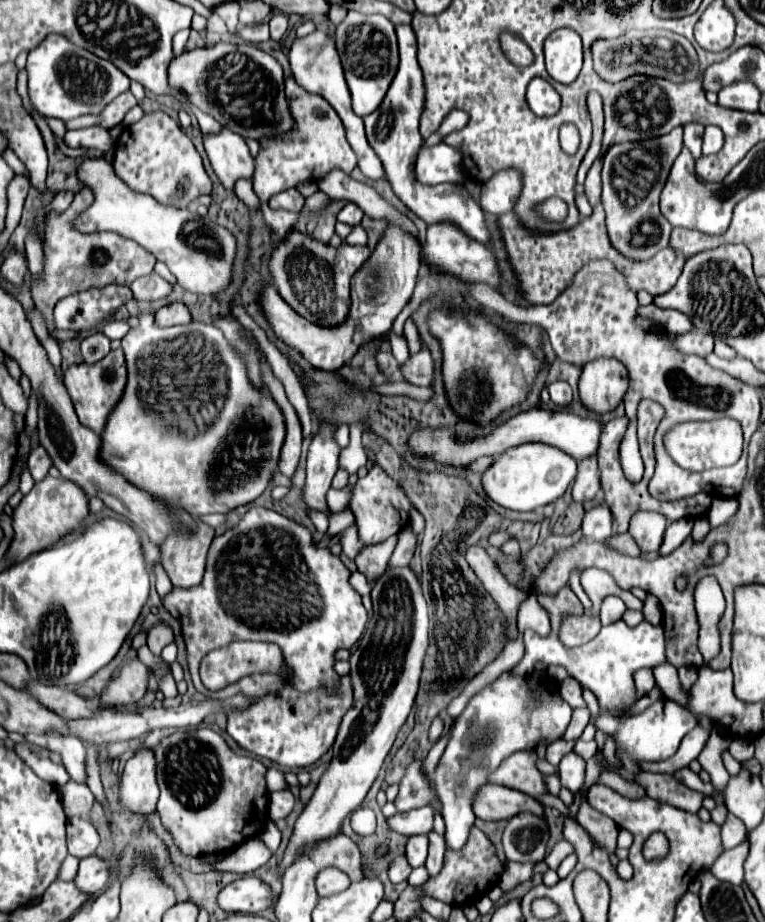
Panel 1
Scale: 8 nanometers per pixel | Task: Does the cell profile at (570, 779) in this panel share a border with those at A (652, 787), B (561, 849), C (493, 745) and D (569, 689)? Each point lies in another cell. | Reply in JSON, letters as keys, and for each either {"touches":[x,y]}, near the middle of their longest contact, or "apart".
{"A":"apart","B":"apart","C":"apart","D":"apart"}

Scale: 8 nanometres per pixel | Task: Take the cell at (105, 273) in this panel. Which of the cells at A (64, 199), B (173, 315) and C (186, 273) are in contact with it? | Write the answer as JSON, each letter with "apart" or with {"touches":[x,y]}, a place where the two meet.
{"A":{"touches":[66,208]},"B":"apart","C":{"touches":[107,230]}}

